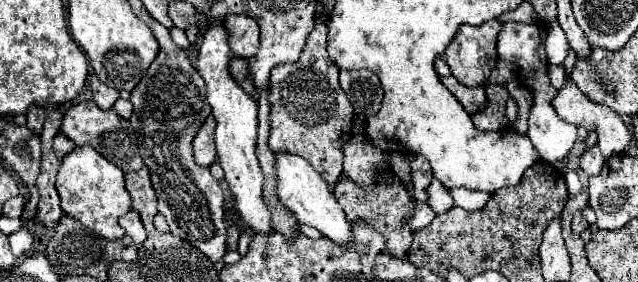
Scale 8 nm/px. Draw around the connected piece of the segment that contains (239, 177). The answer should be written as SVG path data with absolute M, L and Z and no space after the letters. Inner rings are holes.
M217 21L215 27L211 27L205 33L205 39L199 49L197 57L197 71L207 83L207 101L211 105L213 117L217 121L215 129L215 145L217 145L217 163L225 171L225 181L229 185L229 191L233 195L233 205L243 223L255 233L255 235L273 235L271 227L271 209L269 203L263 199L263 183L265 175L259 167L259 159L255 155L255 141L257 141L257 101L247 95L239 85L231 79L227 63L233 57L229 45L227 45L227 33Z

